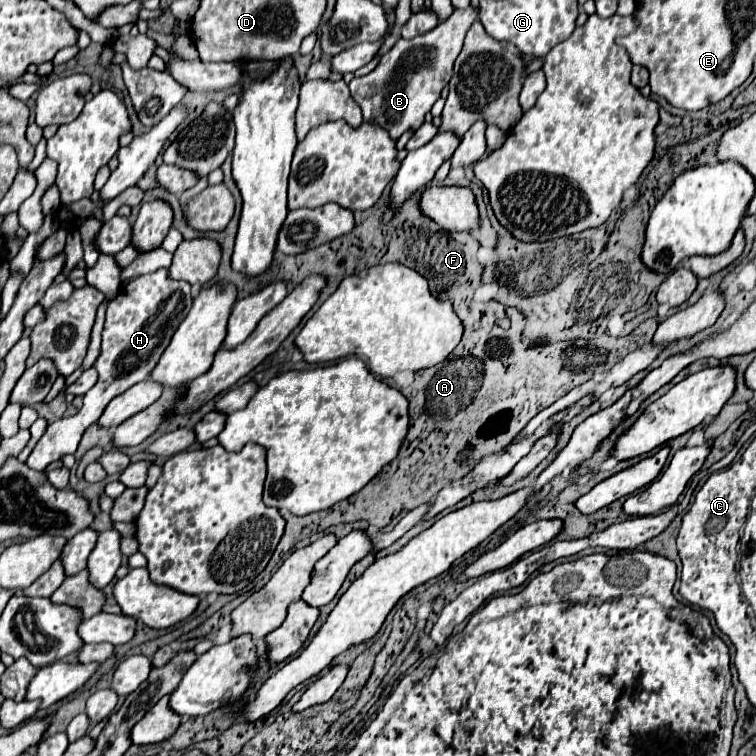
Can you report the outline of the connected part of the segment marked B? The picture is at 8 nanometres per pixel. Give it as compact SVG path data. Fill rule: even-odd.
M475 7L455 9L449 19L441 21L429 33L423 33L415 39L399 39L379 59L379 65L371 73L355 77L349 83L349 89L353 99L363 109L363 119L383 125L395 139L399 139L407 129L417 129L423 123L425 113L431 111L433 103L439 99L441 89L449 83L455 59L463 47L465 33L477 17L475 13L477 13Z

